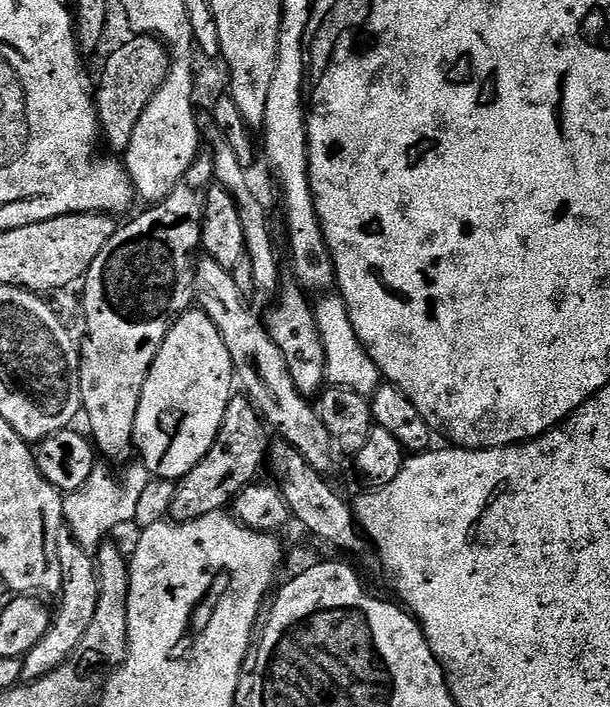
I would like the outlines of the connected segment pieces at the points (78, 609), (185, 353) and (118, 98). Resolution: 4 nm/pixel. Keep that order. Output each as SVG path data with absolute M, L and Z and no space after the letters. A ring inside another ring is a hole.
M64 542L60 546L60 558L64 561L64 606L57 613L50 631L36 645L36 647L23 657L23 679L31 682L47 675L48 672L62 668L77 655L78 649L83 645L84 636L90 630L91 623L98 610L100 601L100 573L96 570L96 561L75 542Z
M189 310L177 318L176 325L172 327L170 334L166 334L166 342L162 342L162 346L150 366L146 386L142 386L142 402L139 406L138 422L136 423L135 445L138 447L138 456L153 477L178 482L183 476L190 474L190 470L194 470L194 466L198 466L198 462L202 462L202 458L212 449L212 443L216 441L220 427L224 424L224 415L234 395L232 376L234 380L234 365L230 358L230 350L226 350L226 342L222 340L222 334L218 332L218 326L214 324L212 319L202 310Z
M143 34L133 35L133 40L125 42L108 56L104 73L98 76L98 111L100 127L106 140L120 150L127 150L132 141L134 126L138 118L150 106L150 102L168 78L170 52L163 40Z

